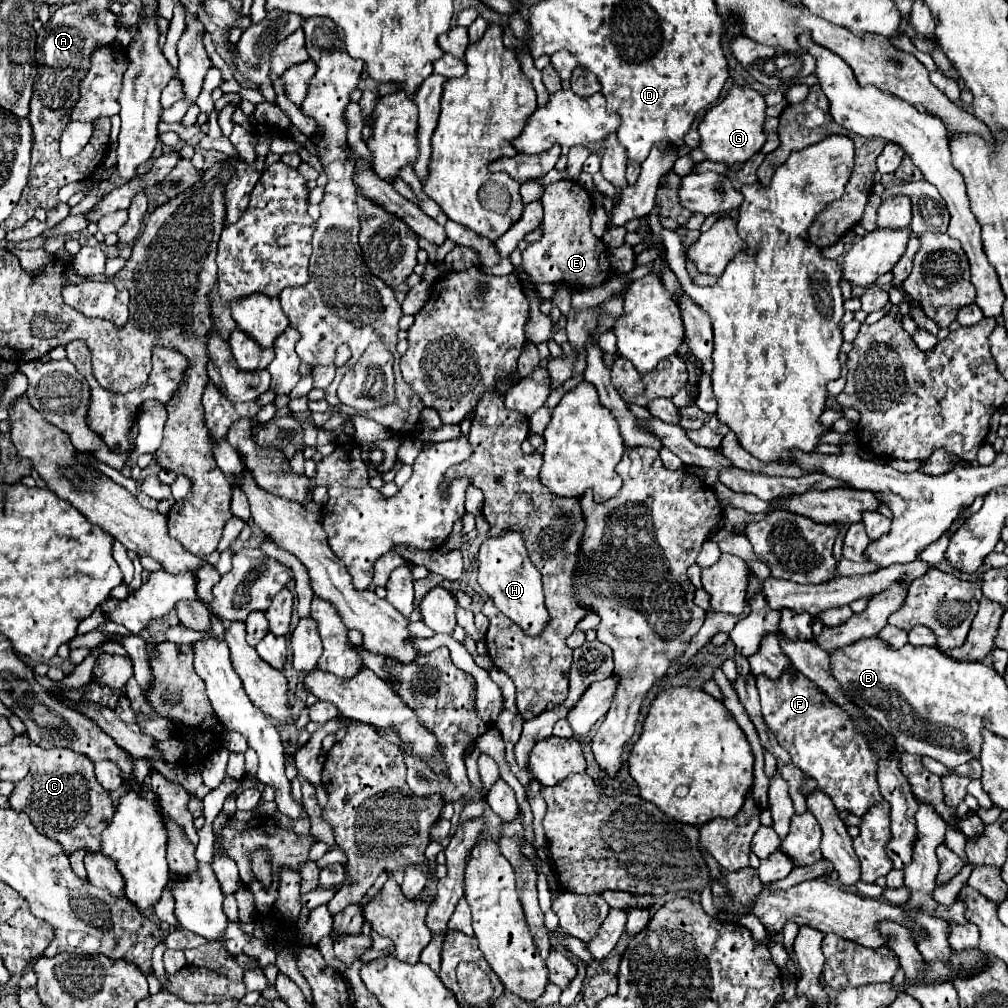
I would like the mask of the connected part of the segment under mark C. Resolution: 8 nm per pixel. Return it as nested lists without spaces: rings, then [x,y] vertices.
[[[31,744],[31,750],[31,770],[21,782],[15,784],[9,796],[11,808],[17,812],[25,812],[43,836],[63,846],[67,856],[81,848],[85,848],[87,852],[97,852],[101,846],[99,834],[113,818],[115,806],[107,790],[103,790],[103,786],[95,780],[93,762],[89,760],[89,756],[73,752],[69,748],[45,750],[37,744]]]

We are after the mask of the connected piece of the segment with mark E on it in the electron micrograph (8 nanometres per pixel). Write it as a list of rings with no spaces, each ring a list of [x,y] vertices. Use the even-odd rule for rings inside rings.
[[[557,180],[543,188],[543,196],[539,198],[543,206],[543,222],[541,222],[541,238],[537,242],[527,244],[523,252],[523,270],[531,276],[531,282],[551,282],[551,284],[575,284],[575,286],[595,286],[605,282],[611,276],[609,270],[609,258],[605,246],[601,246],[601,240],[593,236],[589,226],[589,216],[593,208],[593,200],[587,190],[583,190],[573,180]]]

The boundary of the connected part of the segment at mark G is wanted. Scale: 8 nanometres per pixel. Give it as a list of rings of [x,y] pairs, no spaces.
[[[733,86],[719,104],[707,110],[705,118],[697,128],[701,136],[699,148],[703,150],[705,158],[715,164],[735,166],[747,162],[753,154],[757,154],[765,144],[765,134],[763,134],[765,108],[767,104],[759,92],[747,86]]]

